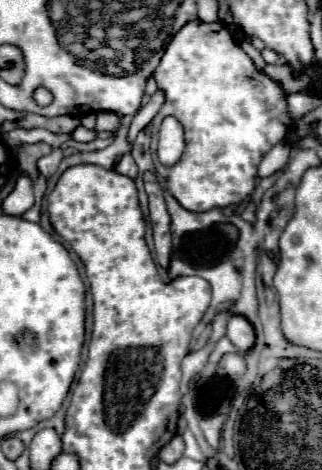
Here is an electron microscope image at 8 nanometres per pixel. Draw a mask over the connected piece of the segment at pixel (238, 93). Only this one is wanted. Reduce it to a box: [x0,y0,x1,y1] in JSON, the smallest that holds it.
[150,18,292,212]

